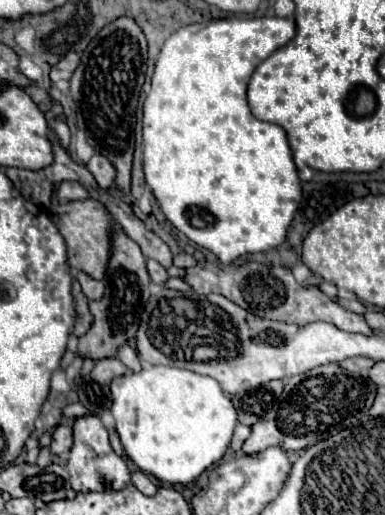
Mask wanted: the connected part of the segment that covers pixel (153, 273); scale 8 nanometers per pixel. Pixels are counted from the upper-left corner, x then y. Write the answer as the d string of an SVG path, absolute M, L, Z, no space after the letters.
M153 259L147 261L147 269L149 269L149 277L151 277L151 281L157 283L157 285L163 285L163 283L169 279L167 271L165 271L157 261L153 261Z

